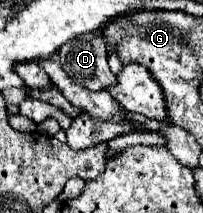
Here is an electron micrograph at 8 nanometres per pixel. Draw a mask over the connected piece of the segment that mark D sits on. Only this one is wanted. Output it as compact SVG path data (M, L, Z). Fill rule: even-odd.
M102 32L74 36L74 40L60 46L58 56L64 72L90 90L102 90L104 86L112 86L116 80L108 68L106 40Z

